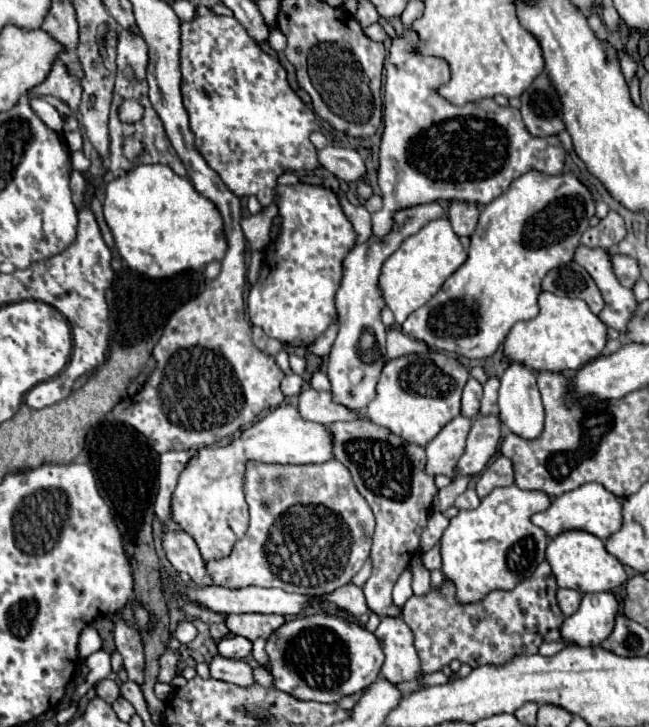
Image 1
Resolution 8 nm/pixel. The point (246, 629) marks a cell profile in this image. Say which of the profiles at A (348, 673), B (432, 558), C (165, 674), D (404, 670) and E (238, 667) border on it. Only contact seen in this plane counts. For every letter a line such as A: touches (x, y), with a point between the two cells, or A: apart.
A: touches (276, 630)
B: apart
C: apart
D: apart
E: apart

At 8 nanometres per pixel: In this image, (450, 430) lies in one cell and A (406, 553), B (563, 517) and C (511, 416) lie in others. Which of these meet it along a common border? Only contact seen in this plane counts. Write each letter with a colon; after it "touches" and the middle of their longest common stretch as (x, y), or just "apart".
A: touches (425, 464)
B: apart
C: apart

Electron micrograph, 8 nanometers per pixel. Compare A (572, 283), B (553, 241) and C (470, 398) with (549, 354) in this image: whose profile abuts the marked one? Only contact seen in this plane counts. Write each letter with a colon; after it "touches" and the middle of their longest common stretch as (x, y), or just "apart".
A: touches (573, 297)
B: touches (524, 320)
C: apart

